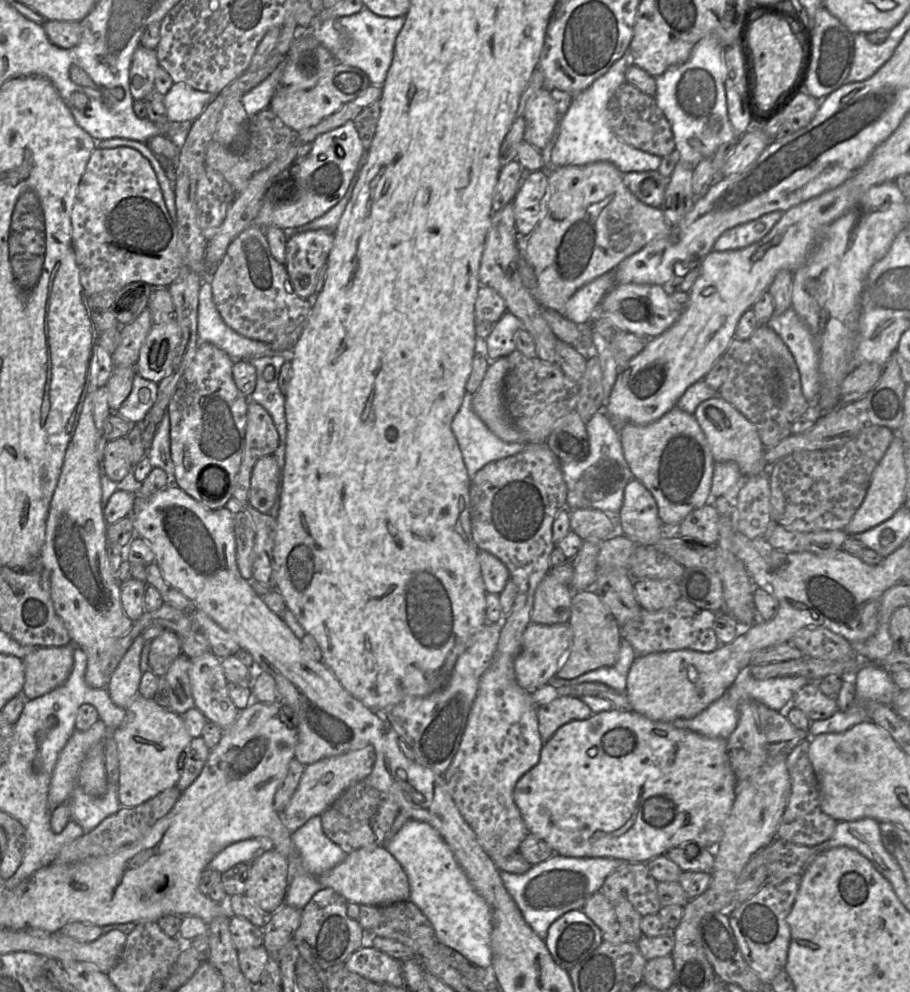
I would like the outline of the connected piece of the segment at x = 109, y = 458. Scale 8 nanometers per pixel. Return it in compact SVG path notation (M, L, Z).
M126 437L110 440L104 449L103 469L114 482L130 476L133 466L129 458L129 443Z

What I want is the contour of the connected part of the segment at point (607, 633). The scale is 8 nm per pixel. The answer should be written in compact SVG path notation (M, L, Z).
M586 590L574 593L568 623L573 632L572 644L556 677L571 680L587 672L613 666L617 662L622 639L621 629L596 592Z

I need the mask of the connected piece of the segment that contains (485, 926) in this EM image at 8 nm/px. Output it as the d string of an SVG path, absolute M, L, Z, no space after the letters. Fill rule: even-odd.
M410 819L385 843L385 847L407 874L409 901L430 921L439 942L459 952L474 965L489 967L492 962L491 908L473 888L438 831L426 822Z

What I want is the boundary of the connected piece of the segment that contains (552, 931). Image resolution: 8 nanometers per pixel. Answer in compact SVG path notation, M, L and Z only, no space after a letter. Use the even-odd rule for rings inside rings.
M580 909L566 912L549 927L545 944L557 965L569 971L603 941L602 931Z

